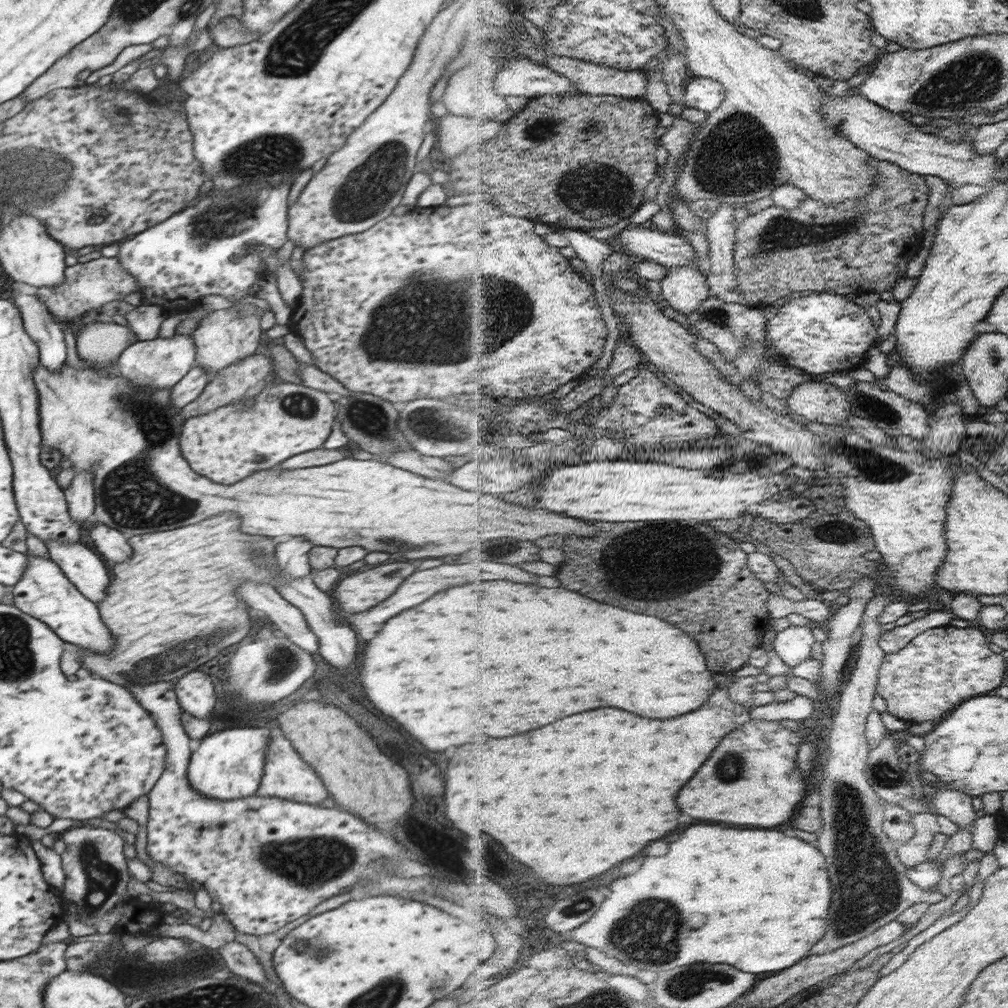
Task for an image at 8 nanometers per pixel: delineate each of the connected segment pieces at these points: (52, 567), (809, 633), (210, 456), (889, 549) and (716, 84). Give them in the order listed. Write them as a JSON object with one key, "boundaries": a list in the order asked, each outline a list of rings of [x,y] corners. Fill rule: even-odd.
{"boundaries":[[[[27,555],[27,565],[20,580],[11,586],[13,605],[22,612],[47,624],[63,641],[94,651],[108,652],[113,647],[113,636],[102,622],[95,602],[88,600],[50,559]]],[[[788,624],[779,631],[775,647],[790,666],[797,667],[812,656],[816,641],[812,625]]],[[[271,377],[248,408],[232,403],[184,422],[180,448],[192,470],[218,484],[234,484],[290,456],[321,449],[332,431],[338,406],[329,393]]],[[[802,419],[802,422],[814,434],[819,434],[832,451],[832,460],[826,470],[847,487],[848,508],[874,531],[877,548],[884,556],[883,565],[893,570],[895,588],[909,594],[932,588],[932,584],[936,583],[936,571],[947,556],[947,500],[950,499],[953,480],[958,475],[958,466],[964,456],[954,454],[930,461],[924,452],[910,453],[898,446],[876,445],[844,425],[824,424],[809,419]]],[[[696,77],[687,86],[685,105],[711,113],[727,102],[727,95],[725,84],[718,79]]]]}

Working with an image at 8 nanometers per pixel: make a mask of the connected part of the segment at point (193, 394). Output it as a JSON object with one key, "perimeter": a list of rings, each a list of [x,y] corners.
{"perimeter":[[[193,366],[192,370],[170,390],[170,402],[179,410],[198,399],[210,381],[209,372],[200,366]]]}

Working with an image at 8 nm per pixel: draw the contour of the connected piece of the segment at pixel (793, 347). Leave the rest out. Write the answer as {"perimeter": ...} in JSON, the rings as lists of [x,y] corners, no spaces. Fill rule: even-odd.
{"perimeter":[[[834,291],[797,297],[769,320],[769,338],[787,365],[812,375],[846,373],[863,366],[866,352],[877,344],[878,335],[879,327],[868,310]]]}

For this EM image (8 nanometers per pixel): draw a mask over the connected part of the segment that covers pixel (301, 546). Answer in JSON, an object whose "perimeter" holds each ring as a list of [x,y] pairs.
{"perimeter":[[[293,537],[278,544],[275,548],[275,558],[283,572],[281,579],[295,579],[310,574],[309,552],[312,547],[313,544],[304,537]]]}

